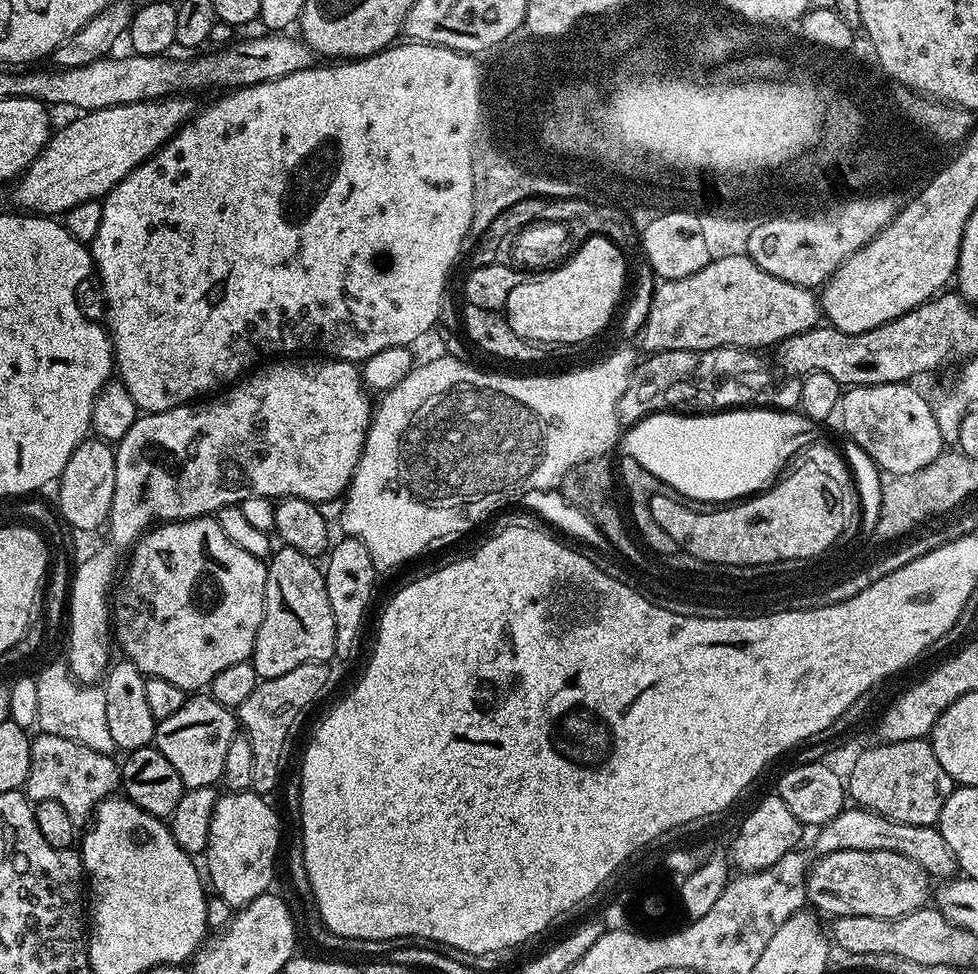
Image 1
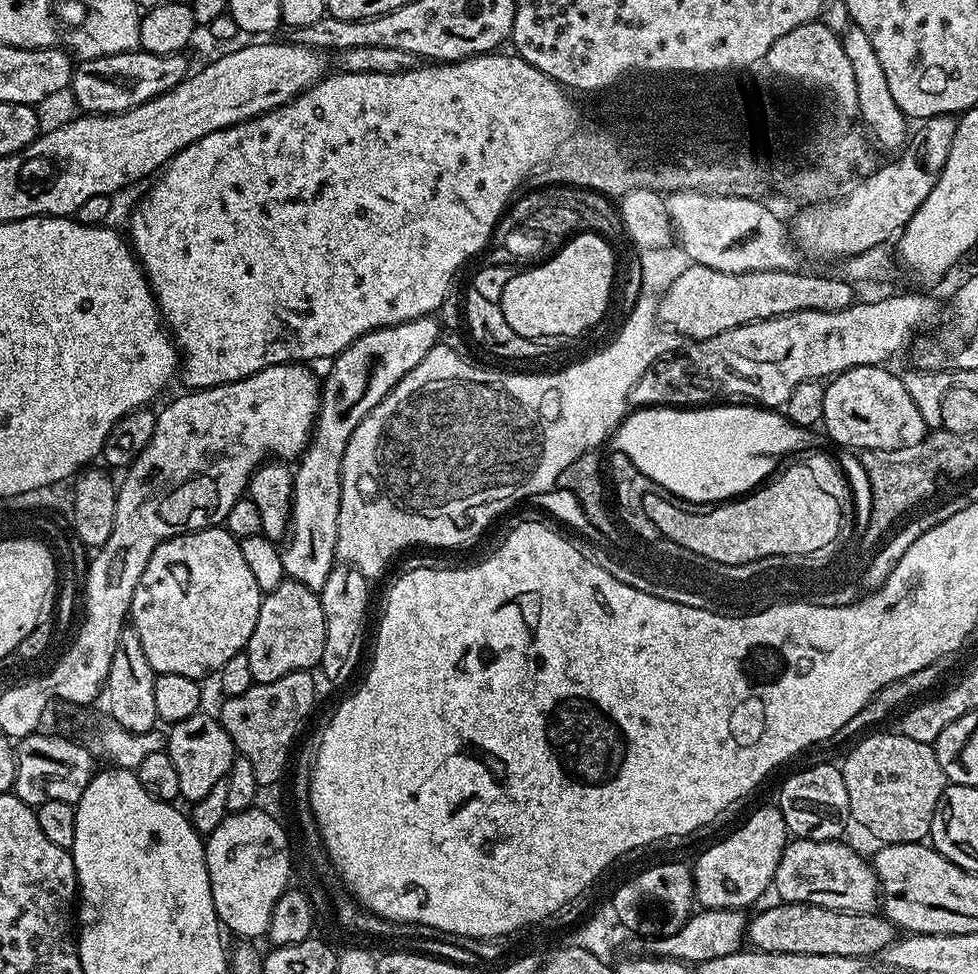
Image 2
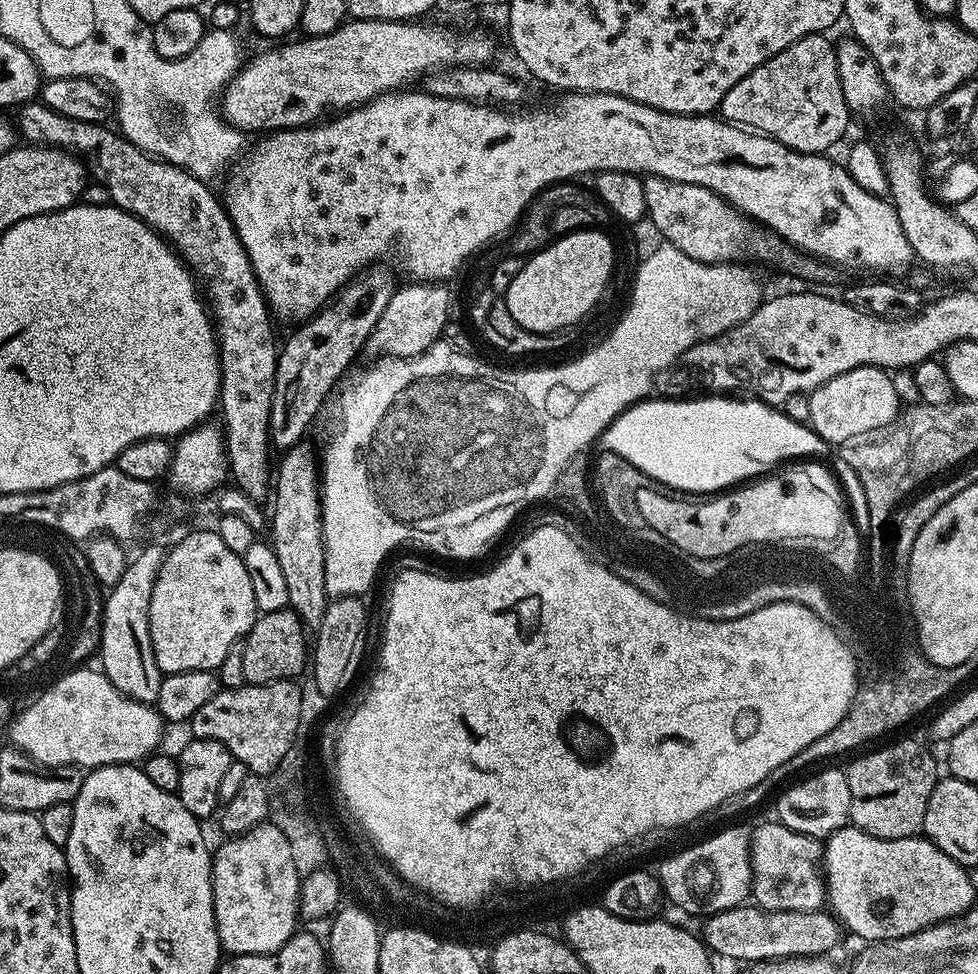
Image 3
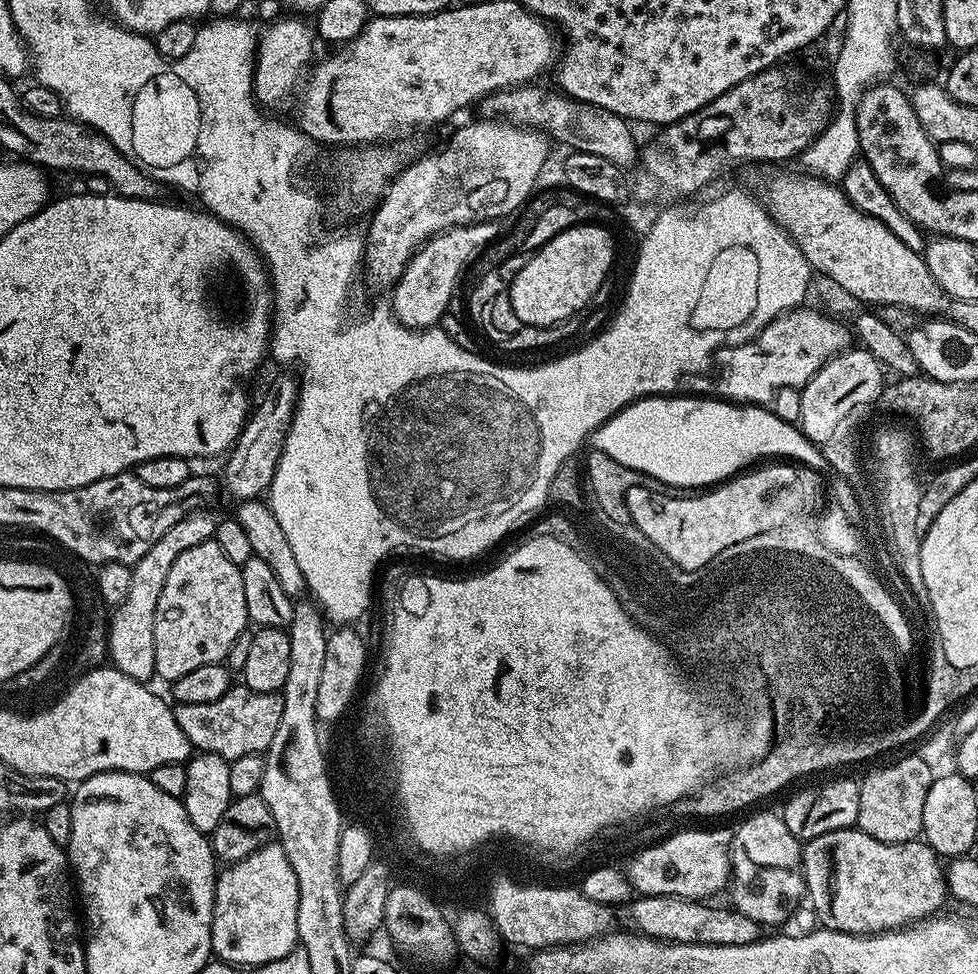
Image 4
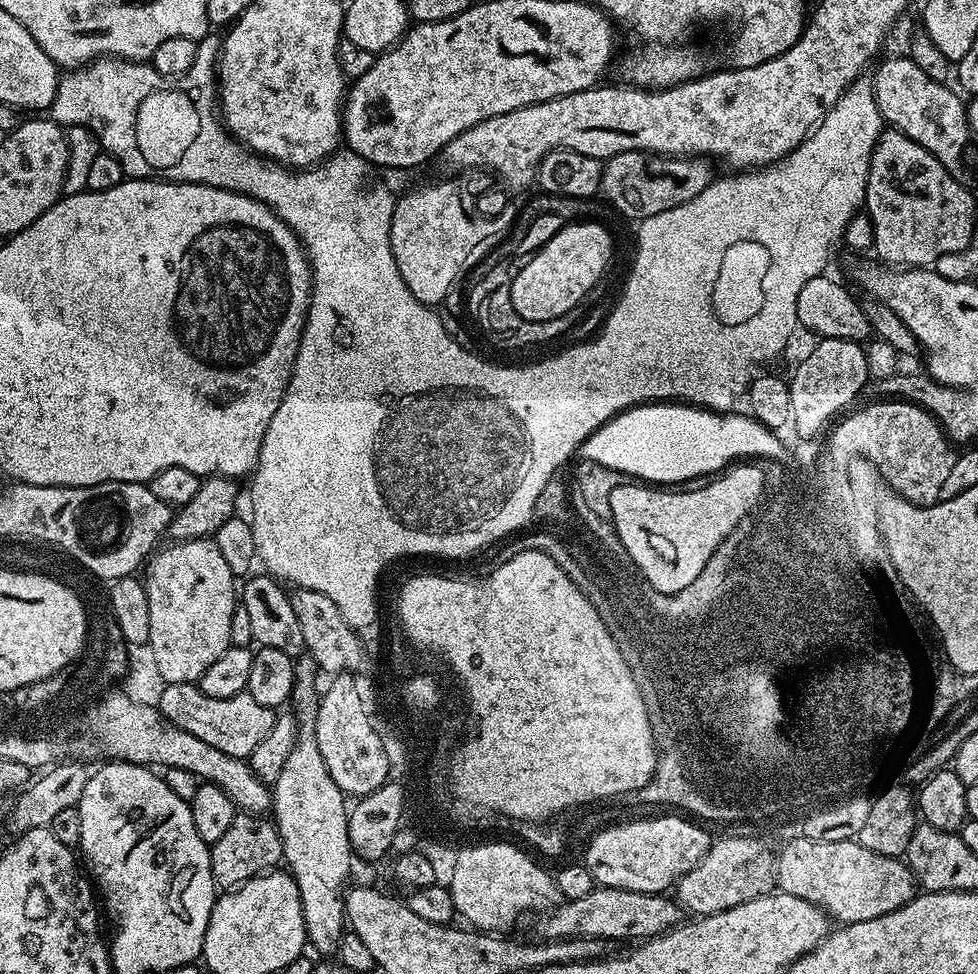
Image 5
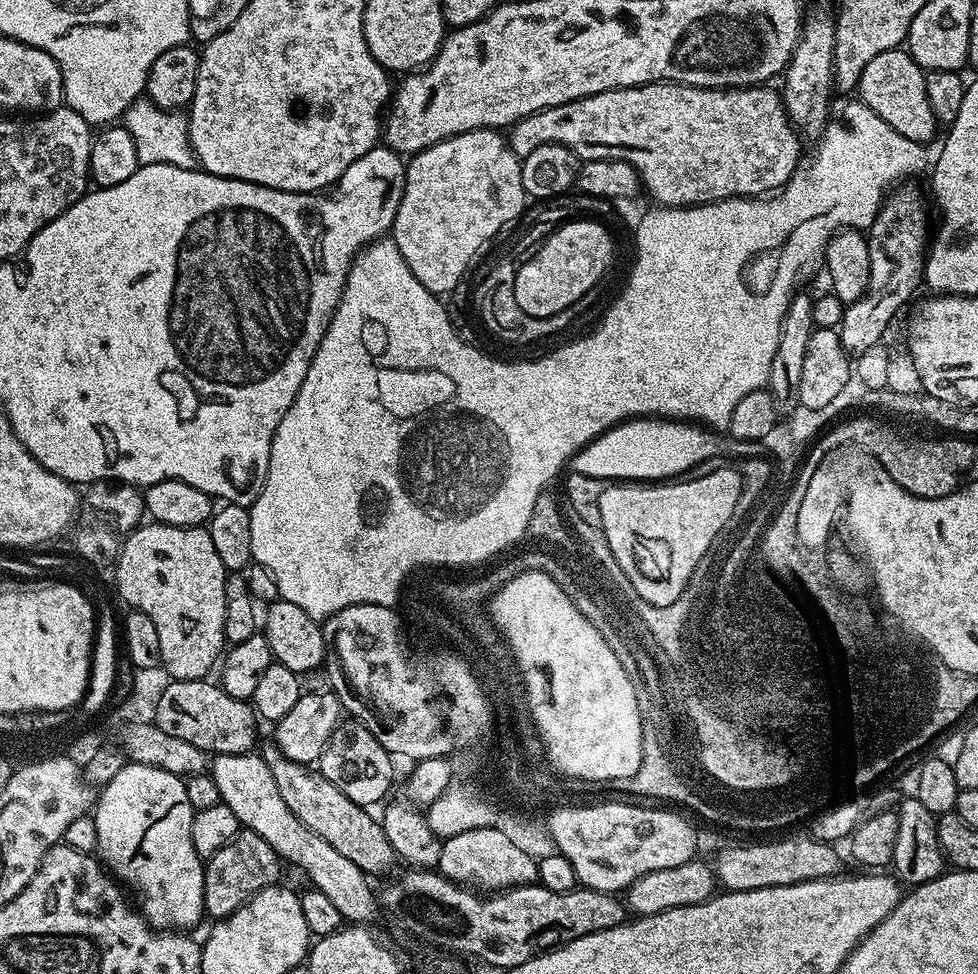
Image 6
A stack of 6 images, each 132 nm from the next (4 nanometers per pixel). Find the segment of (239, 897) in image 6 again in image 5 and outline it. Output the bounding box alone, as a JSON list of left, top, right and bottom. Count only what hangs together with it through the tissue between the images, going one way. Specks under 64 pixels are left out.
[210,812,284,889]

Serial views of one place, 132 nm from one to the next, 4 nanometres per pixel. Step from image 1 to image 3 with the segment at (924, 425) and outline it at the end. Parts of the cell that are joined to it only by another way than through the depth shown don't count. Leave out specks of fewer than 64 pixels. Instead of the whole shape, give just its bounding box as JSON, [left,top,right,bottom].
[808,368,902,446]

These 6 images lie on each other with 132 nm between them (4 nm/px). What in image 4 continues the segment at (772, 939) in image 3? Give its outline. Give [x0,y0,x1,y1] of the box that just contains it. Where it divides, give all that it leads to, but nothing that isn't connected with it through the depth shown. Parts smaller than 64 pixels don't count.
[627,896,761,946]

